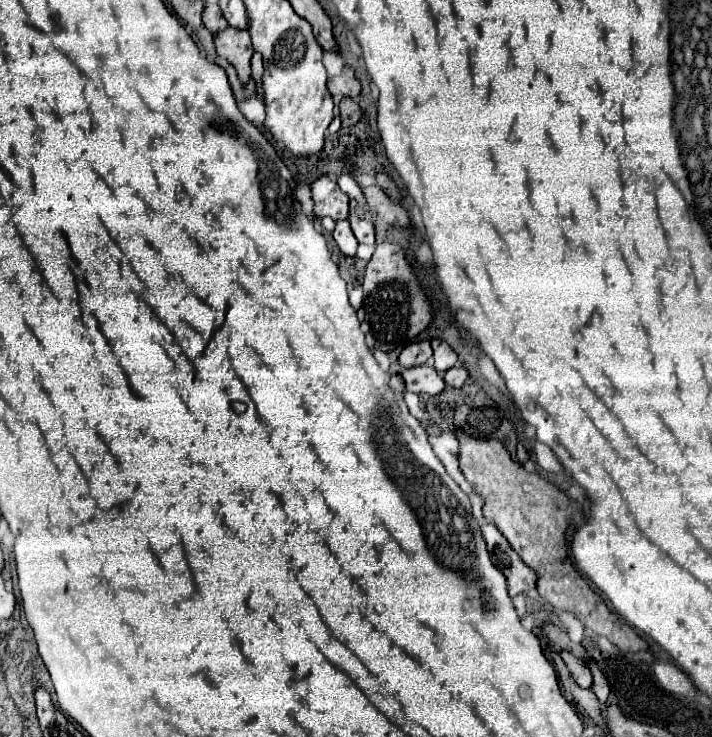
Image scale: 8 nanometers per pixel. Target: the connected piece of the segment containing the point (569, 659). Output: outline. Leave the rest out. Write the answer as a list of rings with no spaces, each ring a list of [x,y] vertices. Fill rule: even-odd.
[[[561,650],[561,658],[563,658],[563,662],[567,664],[569,672],[573,674],[575,682],[577,682],[581,688],[591,688],[593,678],[591,678],[589,668],[587,668],[579,658],[575,658],[573,654],[569,654],[569,652],[565,652],[565,650]]]

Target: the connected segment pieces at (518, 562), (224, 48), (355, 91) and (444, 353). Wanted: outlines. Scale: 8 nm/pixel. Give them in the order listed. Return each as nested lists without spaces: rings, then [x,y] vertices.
[[[487,524],[481,528],[483,538],[487,542],[489,554],[491,554],[491,562],[501,568],[501,572],[507,578],[507,586],[509,586],[509,594],[523,594],[531,588],[535,588],[535,572],[519,558],[519,554],[509,546],[509,542],[503,538],[503,534],[497,530],[495,524]]]
[[[227,26],[225,30],[215,32],[213,40],[215,40],[217,54],[221,58],[227,58],[235,66],[235,70],[239,74],[239,80],[243,84],[249,82],[249,78],[251,78],[249,60],[251,60],[251,54],[253,54],[249,32],[233,28],[233,26]]]
[[[345,66],[339,76],[329,78],[327,88],[329,88],[331,94],[341,94],[341,96],[349,96],[349,98],[359,96],[359,92],[361,92],[361,84],[355,78],[353,68],[349,68],[349,66]]]
[[[433,338],[431,340],[431,346],[433,346],[433,366],[435,366],[435,370],[439,374],[443,374],[443,372],[447,372],[449,368],[455,366],[457,354],[449,348],[447,342],[443,342],[439,338]]]

